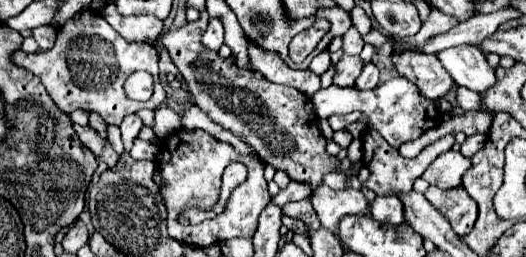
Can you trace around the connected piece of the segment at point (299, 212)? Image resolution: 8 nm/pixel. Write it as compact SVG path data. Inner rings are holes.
M310 198L298 201L298 203L286 203L282 207L282 213L288 215L288 217L292 217L292 219L304 221L310 229L318 229L320 227L320 221L318 221L312 205L310 205Z

